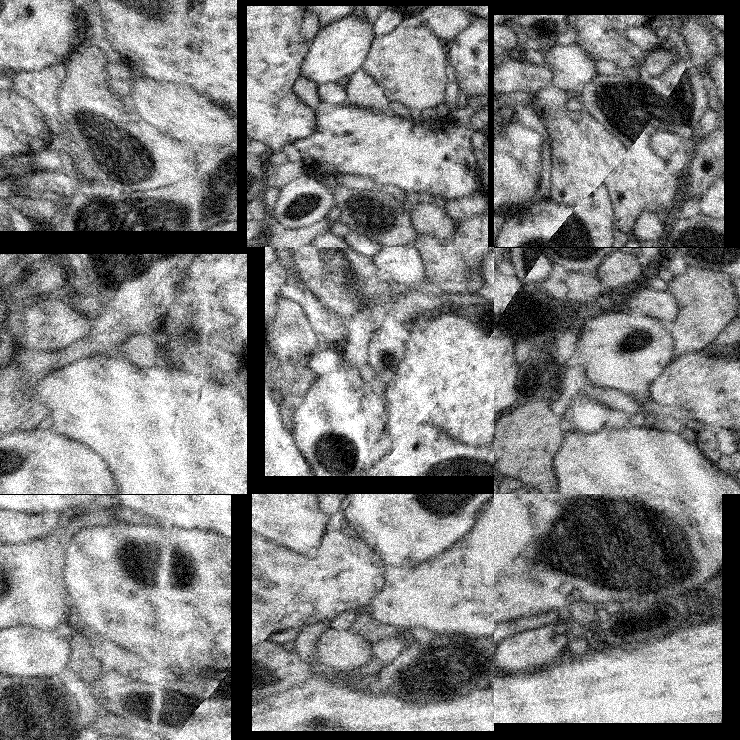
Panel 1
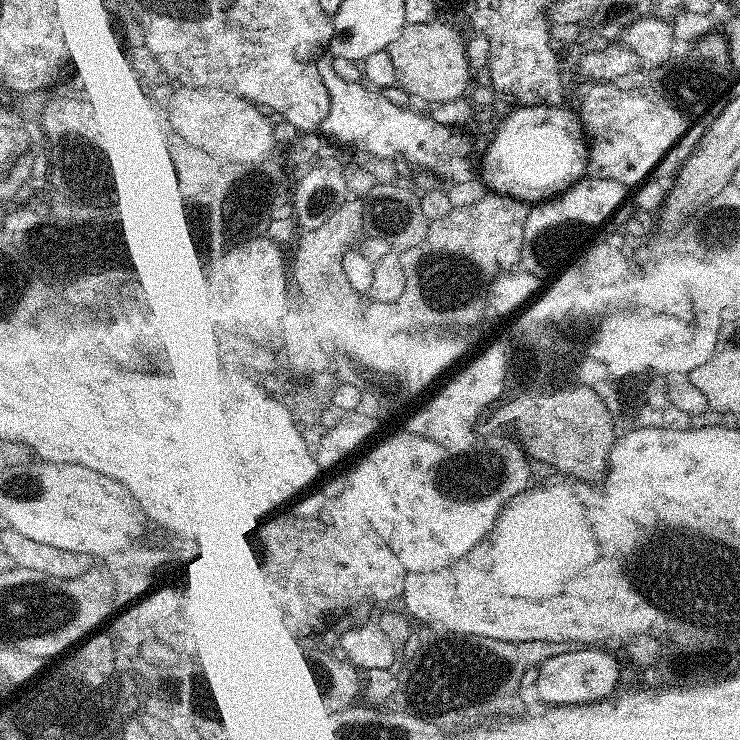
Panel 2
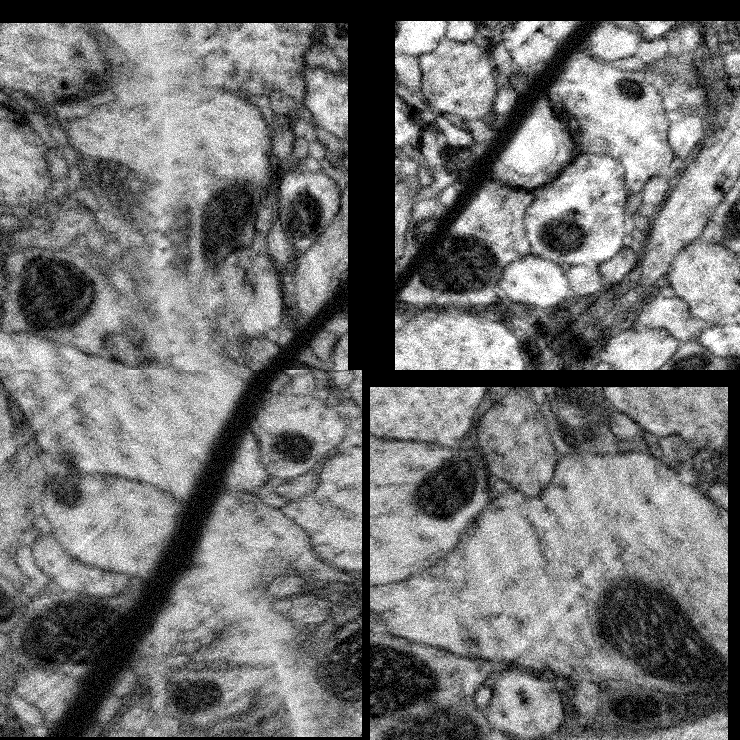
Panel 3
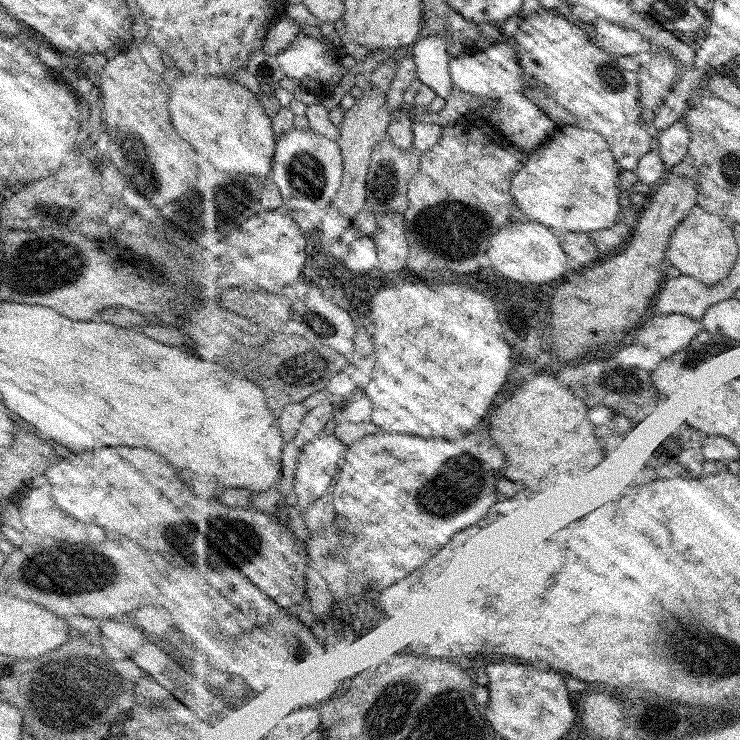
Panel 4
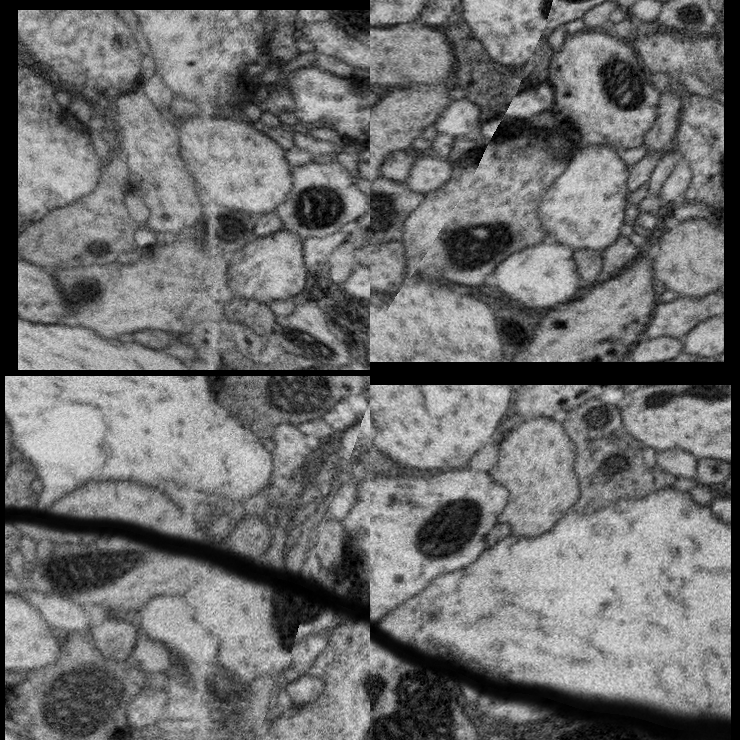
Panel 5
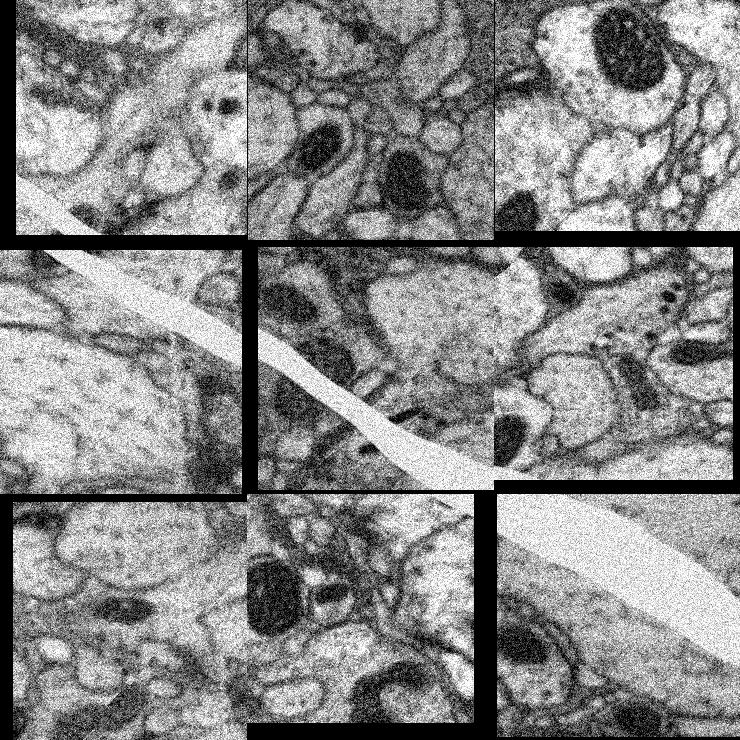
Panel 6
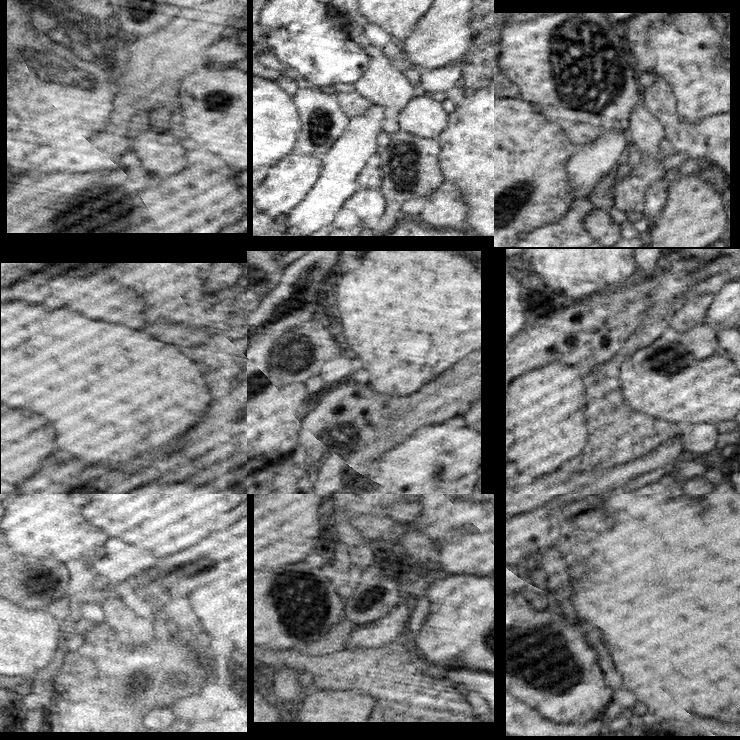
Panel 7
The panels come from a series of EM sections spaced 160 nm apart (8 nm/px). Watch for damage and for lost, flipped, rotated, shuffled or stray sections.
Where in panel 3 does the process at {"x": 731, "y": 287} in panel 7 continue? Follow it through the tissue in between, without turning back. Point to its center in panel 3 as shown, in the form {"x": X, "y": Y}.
{"x": 729, "y": 341}

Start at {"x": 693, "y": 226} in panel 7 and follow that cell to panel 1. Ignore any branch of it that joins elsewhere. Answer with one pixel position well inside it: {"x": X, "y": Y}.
{"x": 711, "y": 304}

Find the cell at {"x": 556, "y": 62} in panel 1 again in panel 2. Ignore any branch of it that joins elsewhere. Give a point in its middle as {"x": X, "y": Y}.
{"x": 653, "y": 39}

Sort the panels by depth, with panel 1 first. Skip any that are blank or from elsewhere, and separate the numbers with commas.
1, 2, 3, 4, 5, 6, 7

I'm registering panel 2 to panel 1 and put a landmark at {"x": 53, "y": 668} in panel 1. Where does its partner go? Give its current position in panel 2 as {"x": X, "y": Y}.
{"x": 74, "y": 665}

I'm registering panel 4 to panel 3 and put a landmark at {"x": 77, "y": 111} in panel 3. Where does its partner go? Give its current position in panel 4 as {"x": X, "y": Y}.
{"x": 103, "y": 67}

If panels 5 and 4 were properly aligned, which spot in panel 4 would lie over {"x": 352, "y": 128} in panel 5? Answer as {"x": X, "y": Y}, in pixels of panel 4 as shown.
{"x": 319, "y": 74}

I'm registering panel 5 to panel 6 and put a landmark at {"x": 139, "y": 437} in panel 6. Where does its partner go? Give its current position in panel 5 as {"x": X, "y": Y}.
{"x": 158, "y": 426}

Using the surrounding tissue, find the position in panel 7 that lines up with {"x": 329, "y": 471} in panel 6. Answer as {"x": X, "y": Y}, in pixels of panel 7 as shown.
{"x": 314, "y": 489}

